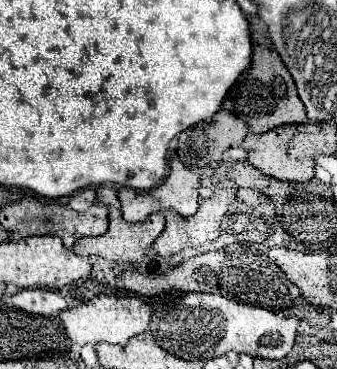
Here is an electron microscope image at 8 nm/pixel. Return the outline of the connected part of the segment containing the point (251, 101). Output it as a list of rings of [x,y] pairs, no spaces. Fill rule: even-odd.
[[[249,16],[249,30],[251,30],[251,44],[253,44],[251,66],[231,86],[221,108],[227,112],[233,112],[237,118],[241,118],[249,126],[249,130],[255,134],[263,134],[263,132],[283,126],[283,124],[307,122],[305,106],[297,96],[291,74],[287,72],[279,54],[275,52],[275,48],[271,44],[267,26],[261,22],[259,16]]]

